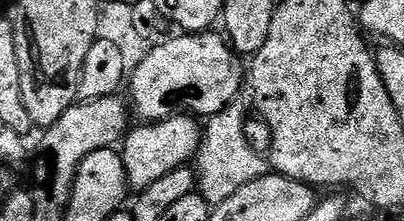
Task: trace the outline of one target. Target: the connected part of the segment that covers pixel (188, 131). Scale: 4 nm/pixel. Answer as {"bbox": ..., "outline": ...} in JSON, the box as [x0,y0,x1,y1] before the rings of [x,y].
{"bbox":[119,112,202,192],"outline":[[[184,112],[162,122],[134,125],[126,133],[119,150],[130,187],[137,192],[143,191],[155,184],[155,180],[167,176],[167,172],[175,172],[175,168],[180,166],[189,166],[196,159],[202,141],[202,123]]]}

